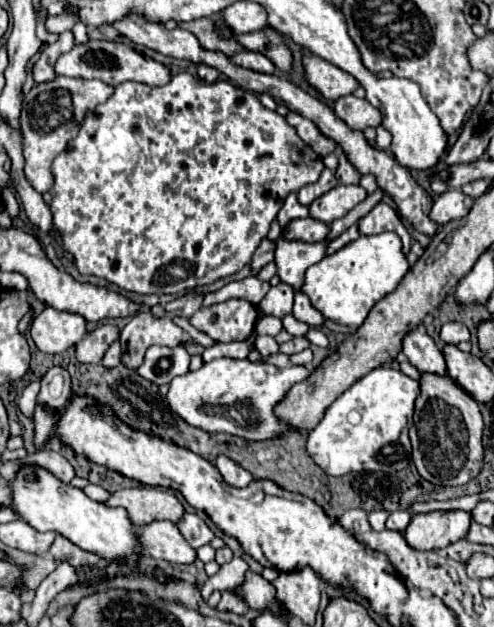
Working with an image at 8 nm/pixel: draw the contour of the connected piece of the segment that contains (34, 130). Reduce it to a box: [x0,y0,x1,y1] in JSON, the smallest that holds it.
[20,76,114,194]

